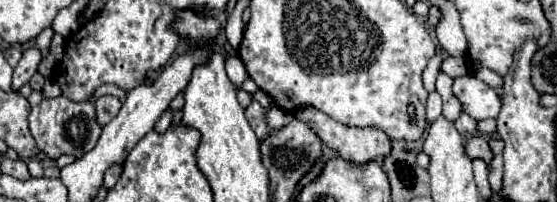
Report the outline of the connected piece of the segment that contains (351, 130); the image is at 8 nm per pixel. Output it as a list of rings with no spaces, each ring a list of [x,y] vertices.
[[[305,107],[301,111],[295,113],[297,119],[305,121],[319,137],[321,141],[331,147],[339,157],[343,157],[345,161],[351,161],[355,165],[363,165],[367,161],[375,161],[375,159],[385,159],[387,153],[391,153],[391,139],[379,131],[379,129],[357,129],[357,127],[347,127],[335,119],[331,119],[329,115],[325,115],[323,111],[317,111],[313,107]]]

